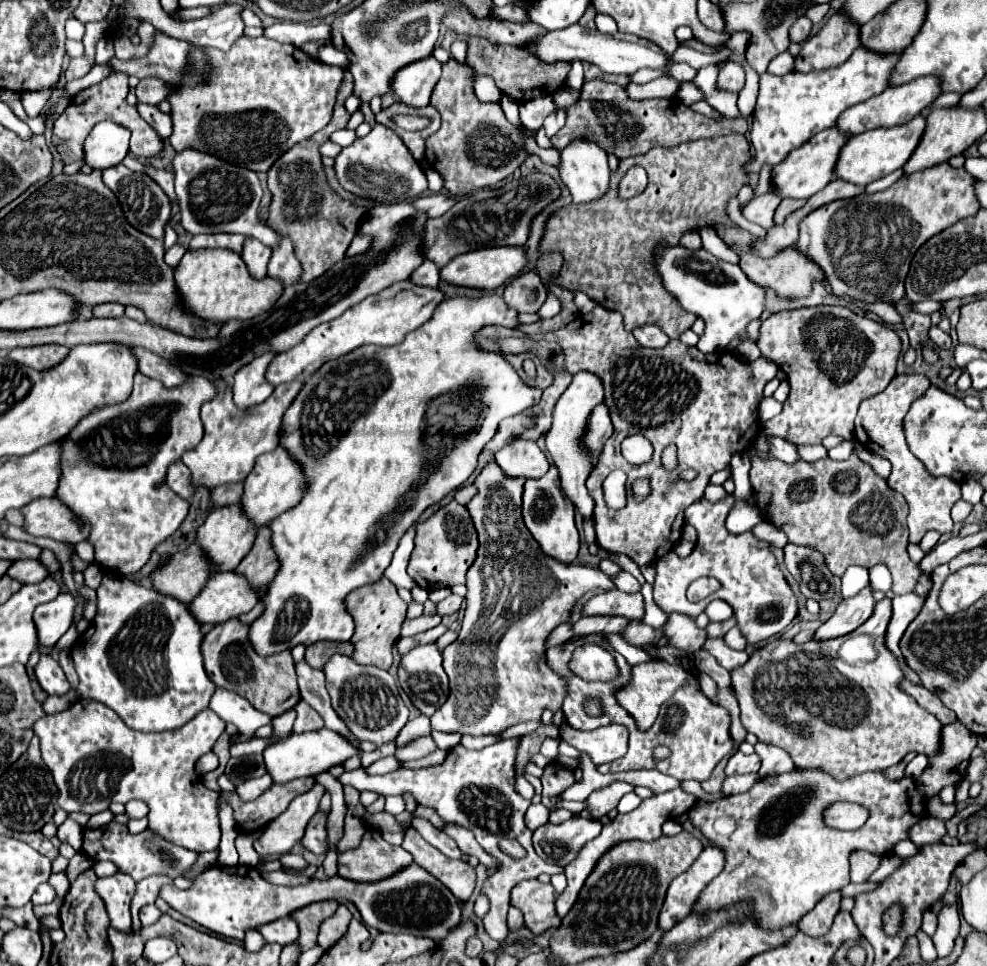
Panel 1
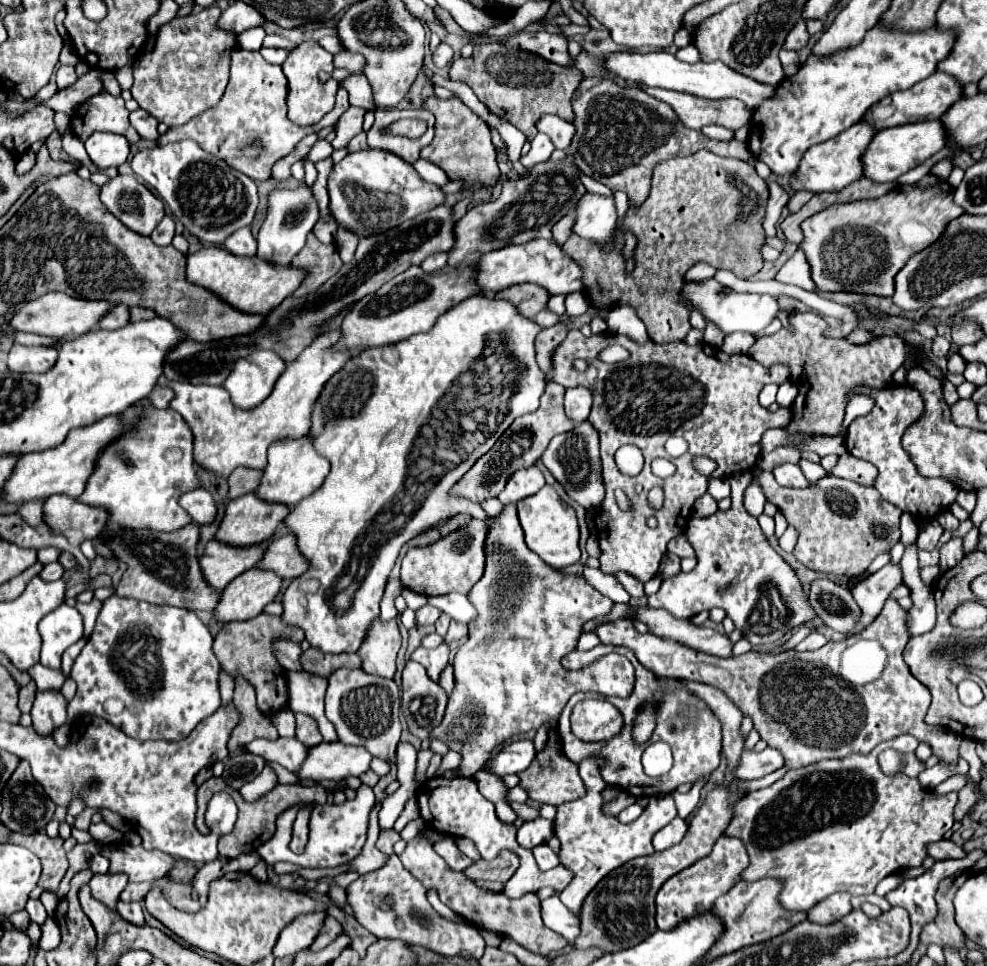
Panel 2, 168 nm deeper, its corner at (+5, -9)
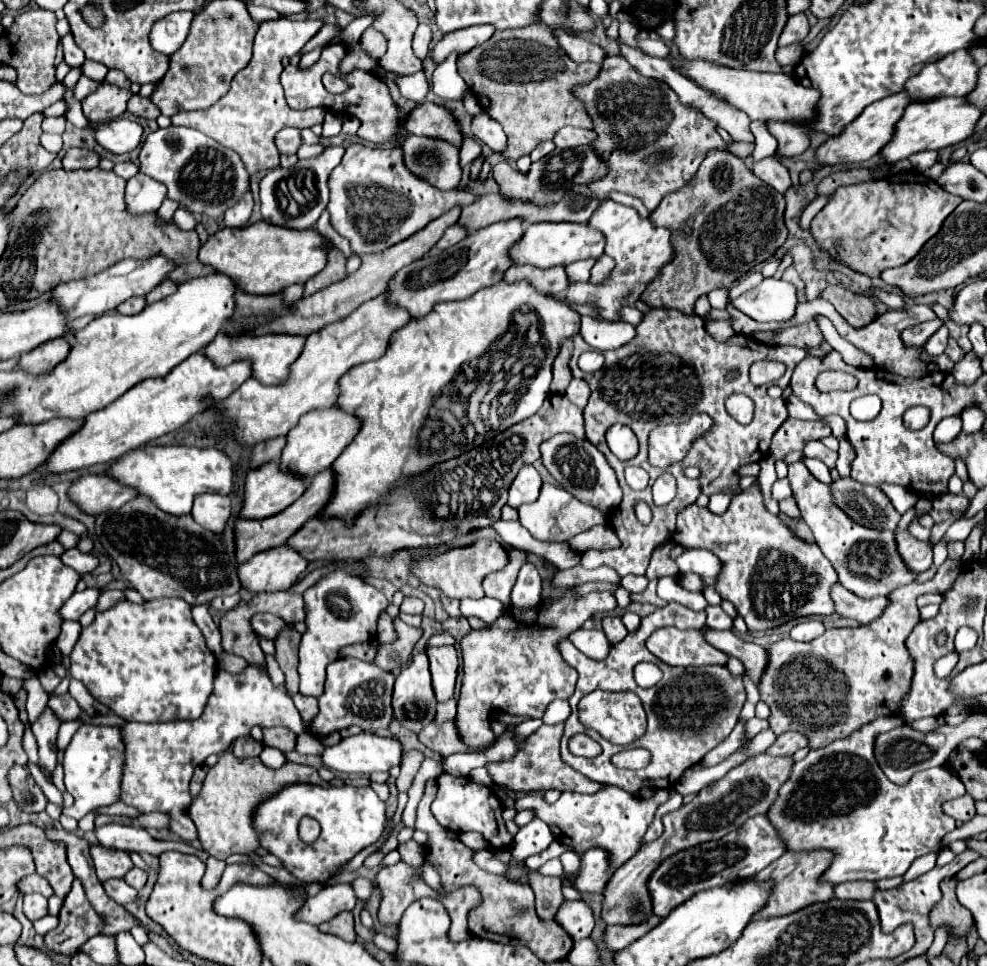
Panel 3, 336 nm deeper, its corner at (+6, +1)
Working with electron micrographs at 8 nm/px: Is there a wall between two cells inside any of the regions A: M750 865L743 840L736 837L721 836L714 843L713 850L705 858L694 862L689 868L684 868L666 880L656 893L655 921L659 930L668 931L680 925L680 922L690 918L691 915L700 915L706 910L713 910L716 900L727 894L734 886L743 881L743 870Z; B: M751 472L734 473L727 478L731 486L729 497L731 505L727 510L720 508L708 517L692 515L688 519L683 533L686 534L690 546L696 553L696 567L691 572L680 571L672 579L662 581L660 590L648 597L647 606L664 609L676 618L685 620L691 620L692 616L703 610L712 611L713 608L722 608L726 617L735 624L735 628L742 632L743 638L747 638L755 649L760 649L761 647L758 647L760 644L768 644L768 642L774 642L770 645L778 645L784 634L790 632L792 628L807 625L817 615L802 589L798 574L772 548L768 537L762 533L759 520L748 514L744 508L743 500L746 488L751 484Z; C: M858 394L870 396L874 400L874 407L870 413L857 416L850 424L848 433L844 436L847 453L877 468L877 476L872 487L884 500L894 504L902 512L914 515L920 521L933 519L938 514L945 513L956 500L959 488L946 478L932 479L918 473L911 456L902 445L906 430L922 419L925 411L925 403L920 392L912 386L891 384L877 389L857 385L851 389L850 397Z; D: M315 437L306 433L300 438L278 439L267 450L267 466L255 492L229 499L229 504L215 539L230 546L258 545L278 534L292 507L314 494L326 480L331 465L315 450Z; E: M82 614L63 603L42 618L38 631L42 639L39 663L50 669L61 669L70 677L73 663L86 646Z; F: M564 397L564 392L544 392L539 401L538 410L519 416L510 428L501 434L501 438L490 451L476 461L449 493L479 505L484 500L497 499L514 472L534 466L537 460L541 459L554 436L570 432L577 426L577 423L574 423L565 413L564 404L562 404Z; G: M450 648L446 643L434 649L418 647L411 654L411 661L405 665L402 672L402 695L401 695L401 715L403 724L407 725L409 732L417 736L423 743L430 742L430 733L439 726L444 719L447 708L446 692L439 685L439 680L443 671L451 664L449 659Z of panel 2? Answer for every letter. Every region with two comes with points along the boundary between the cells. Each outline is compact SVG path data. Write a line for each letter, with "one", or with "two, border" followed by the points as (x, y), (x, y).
A: one
B: one
C: one
D: two, border (255, 492), (263, 500), (280, 502), (291, 507)
E: two, border (82, 637), (72, 643), (61, 654), (59, 659), (60, 668)
F: one
G: two, border (411, 660), (417, 661), (438, 683)

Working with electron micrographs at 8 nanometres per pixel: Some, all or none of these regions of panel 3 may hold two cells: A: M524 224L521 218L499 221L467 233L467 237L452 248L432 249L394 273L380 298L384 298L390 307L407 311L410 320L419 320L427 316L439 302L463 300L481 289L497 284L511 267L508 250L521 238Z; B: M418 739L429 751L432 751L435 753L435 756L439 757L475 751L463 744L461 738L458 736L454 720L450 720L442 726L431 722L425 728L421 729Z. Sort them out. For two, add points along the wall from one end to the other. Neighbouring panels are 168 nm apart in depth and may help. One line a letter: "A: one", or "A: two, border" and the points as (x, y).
A: one
B: one

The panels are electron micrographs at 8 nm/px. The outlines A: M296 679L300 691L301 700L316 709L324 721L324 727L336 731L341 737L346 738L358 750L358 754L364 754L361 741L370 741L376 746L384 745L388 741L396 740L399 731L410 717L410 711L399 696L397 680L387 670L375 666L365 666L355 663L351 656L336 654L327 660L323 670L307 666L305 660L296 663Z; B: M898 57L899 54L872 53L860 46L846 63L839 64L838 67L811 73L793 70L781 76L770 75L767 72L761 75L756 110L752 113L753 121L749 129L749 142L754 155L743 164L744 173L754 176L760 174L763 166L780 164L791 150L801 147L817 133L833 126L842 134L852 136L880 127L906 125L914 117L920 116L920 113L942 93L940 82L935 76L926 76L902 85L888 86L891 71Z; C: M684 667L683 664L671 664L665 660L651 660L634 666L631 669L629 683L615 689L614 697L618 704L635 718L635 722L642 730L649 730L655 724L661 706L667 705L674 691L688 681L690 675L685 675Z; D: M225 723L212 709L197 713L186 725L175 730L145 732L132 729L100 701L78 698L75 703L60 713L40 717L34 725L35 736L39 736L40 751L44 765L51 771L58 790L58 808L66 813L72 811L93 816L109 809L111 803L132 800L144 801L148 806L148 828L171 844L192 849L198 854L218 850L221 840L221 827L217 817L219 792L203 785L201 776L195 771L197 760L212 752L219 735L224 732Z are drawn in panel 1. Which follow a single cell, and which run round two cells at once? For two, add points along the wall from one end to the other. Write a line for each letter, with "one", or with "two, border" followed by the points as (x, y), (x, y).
A: two, border (322, 670), (332, 709), (360, 742)
B: two, border (887, 85), (874, 96), (849, 106), (837, 118), (835, 121), (836, 125)
C: one
D: one

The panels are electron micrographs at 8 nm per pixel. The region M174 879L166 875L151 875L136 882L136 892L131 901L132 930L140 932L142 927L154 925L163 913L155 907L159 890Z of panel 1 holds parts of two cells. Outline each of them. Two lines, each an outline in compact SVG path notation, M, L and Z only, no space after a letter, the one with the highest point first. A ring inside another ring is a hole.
M151 875L142 881L136 882L136 892L131 901L132 930L140 932L142 924L140 921L140 910L146 905L155 904L159 897L159 890L166 884L172 884L174 879L166 875Z
M151 904L141 908L139 917L142 927L154 925L163 916L163 913L155 906L155 904Z

